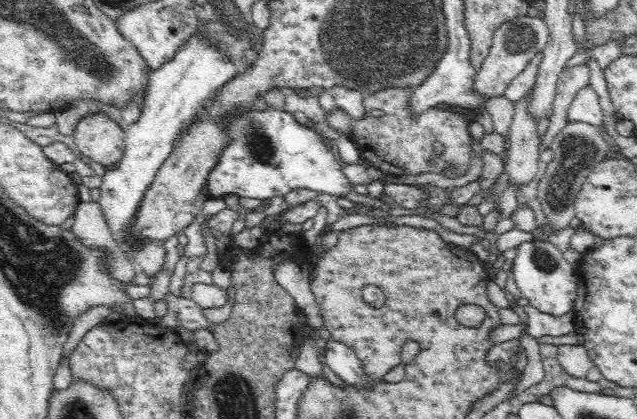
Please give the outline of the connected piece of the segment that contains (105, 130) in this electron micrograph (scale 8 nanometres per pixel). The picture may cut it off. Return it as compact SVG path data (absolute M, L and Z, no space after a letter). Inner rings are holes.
M97 112L76 123L72 138L84 158L111 167L123 155L123 127L105 112Z

